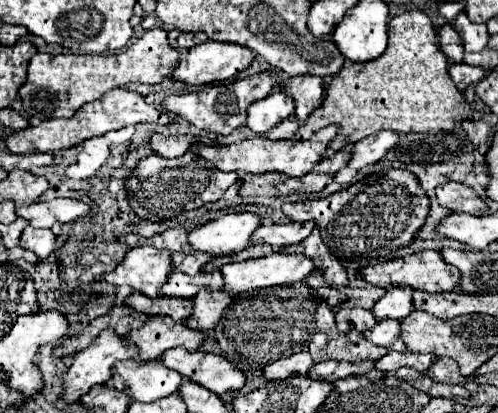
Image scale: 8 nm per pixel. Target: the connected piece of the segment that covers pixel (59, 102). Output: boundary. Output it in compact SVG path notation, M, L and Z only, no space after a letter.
M154 27L146 31L128 49L116 55L50 55L36 53L28 63L28 79L20 87L22 107L26 115L42 121L54 117L72 117L82 105L102 99L110 89L122 87L130 81L136 83L160 83L178 67L178 51L168 45L166 31Z

